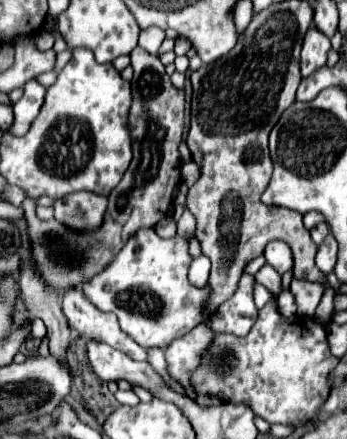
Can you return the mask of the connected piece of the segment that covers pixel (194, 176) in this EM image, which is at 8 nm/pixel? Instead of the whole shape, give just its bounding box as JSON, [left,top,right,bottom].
[182,162,200,186]

